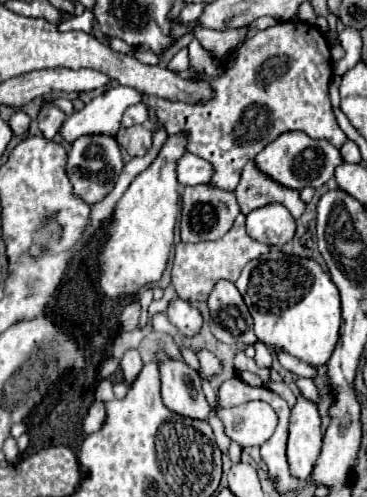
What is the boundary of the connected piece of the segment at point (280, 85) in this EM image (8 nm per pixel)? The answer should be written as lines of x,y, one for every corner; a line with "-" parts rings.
281,22
273,28
265,28
257,32
253,38
247,38
241,46
237,56
223,66
221,76
207,76
199,74
193,68
187,68
183,72
177,72
181,78
197,78
209,82
213,90
213,98
207,102
199,104
187,104
187,102
175,102
175,100
165,100
157,98
155,102
155,116
157,124
165,128
169,136
189,132
187,138
187,150
191,154
201,156
213,166
213,178
209,186
229,190
233,192
243,166
253,160
269,142
273,142
277,136
289,130
301,130
309,138
321,140
325,138
333,146
341,148
343,142
347,140
345,132
337,126
337,120
331,110
331,100
329,100
329,80
331,80
331,54
329,54
329,44
325,36
319,32
319,28
305,24
305,22

